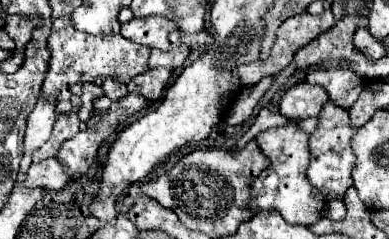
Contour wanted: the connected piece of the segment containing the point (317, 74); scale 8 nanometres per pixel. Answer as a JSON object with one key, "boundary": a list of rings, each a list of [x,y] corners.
{"boundary":[[[348,68],[315,69],[309,71],[305,79],[321,85],[329,93],[331,101],[343,109],[349,109],[363,89],[363,79]]]}

